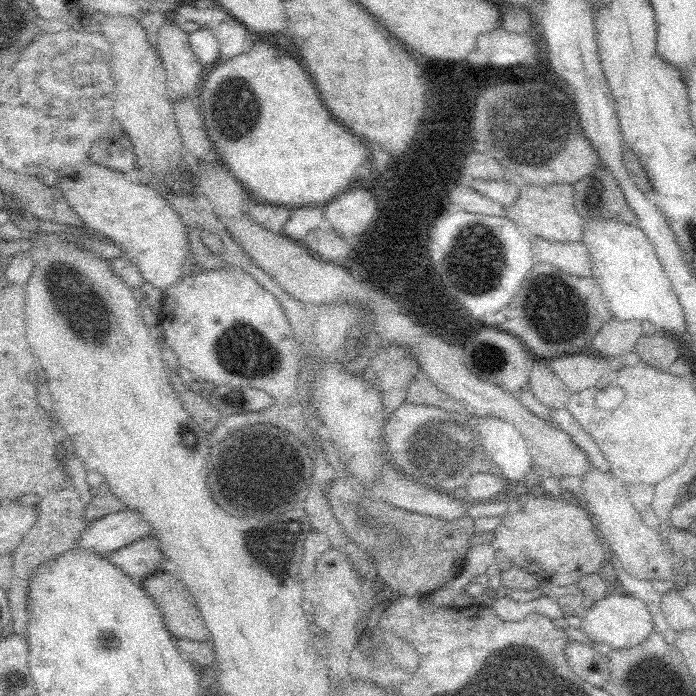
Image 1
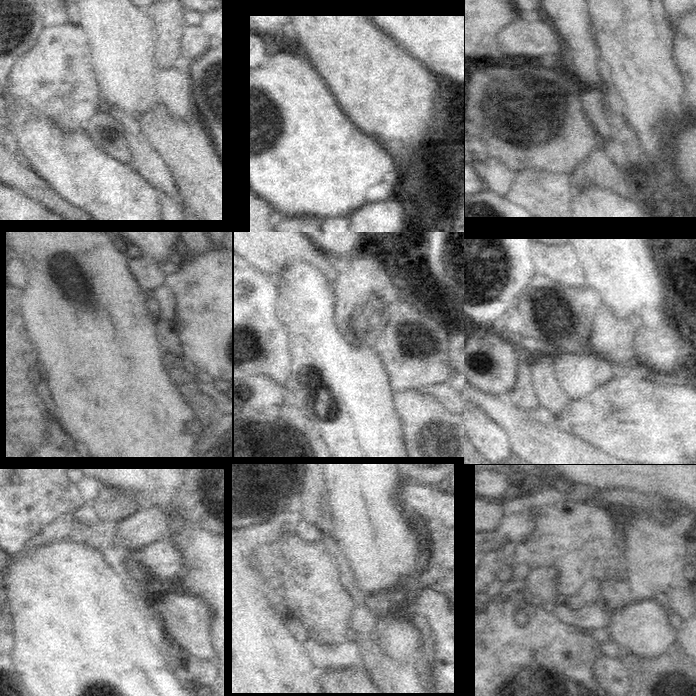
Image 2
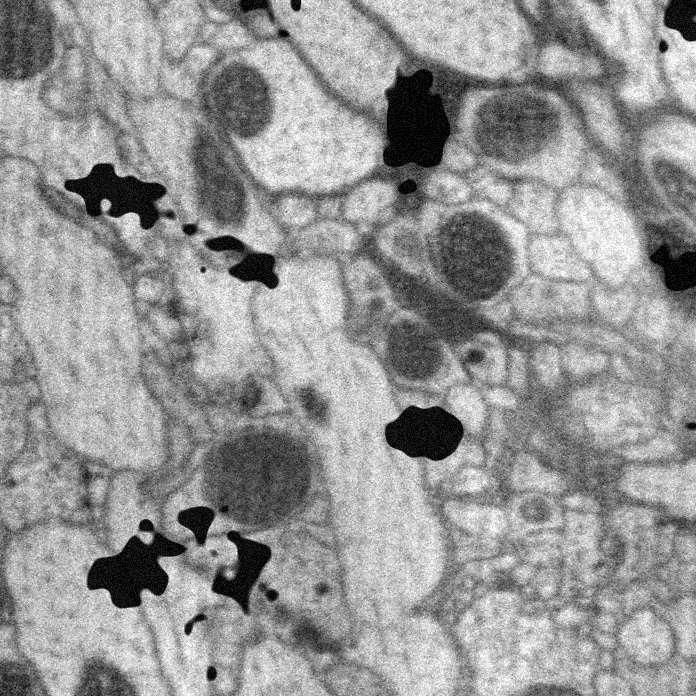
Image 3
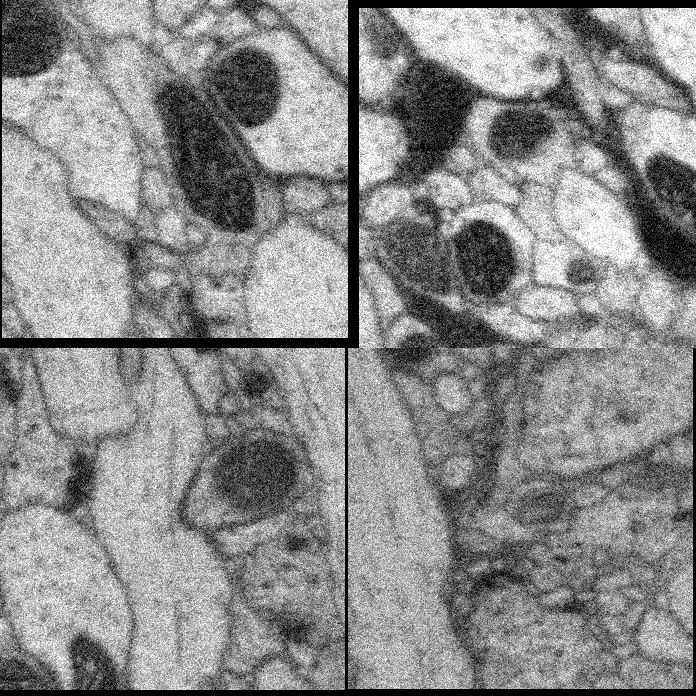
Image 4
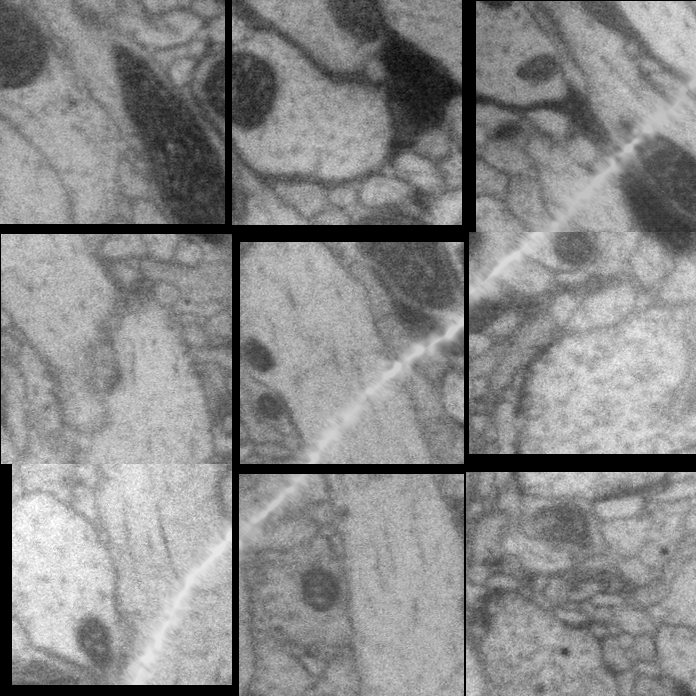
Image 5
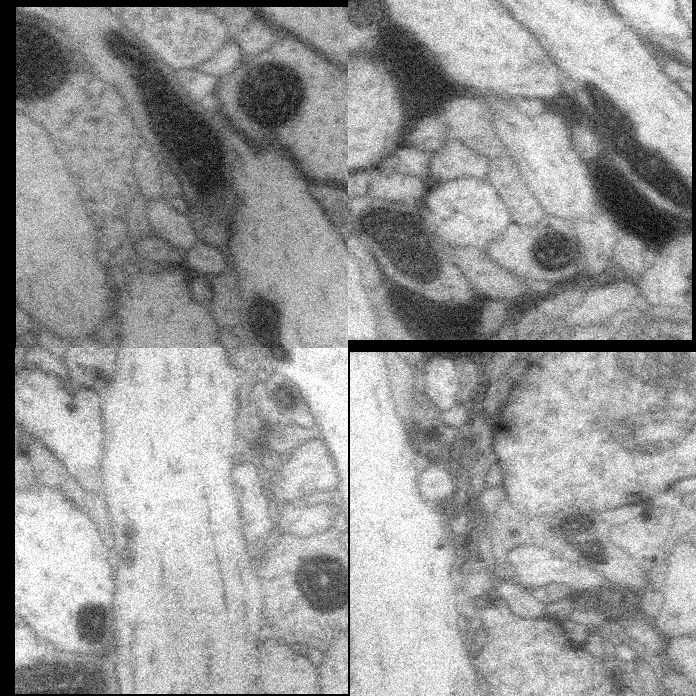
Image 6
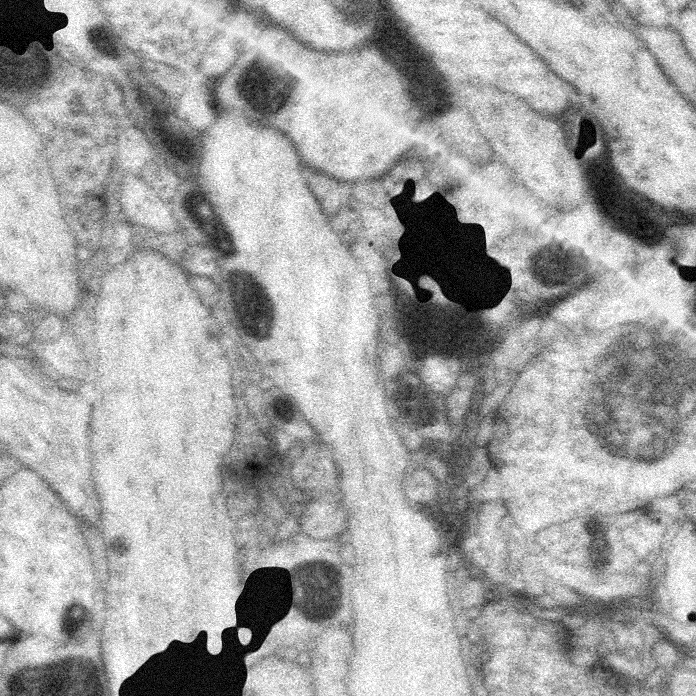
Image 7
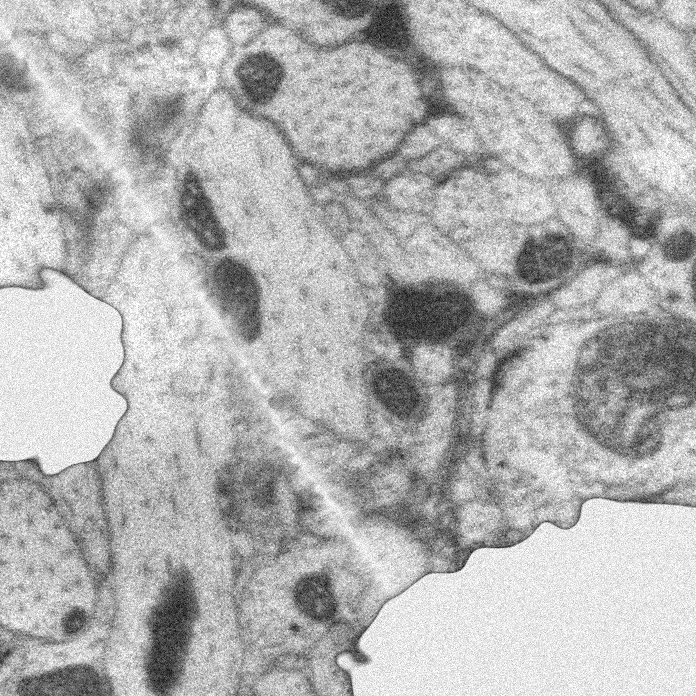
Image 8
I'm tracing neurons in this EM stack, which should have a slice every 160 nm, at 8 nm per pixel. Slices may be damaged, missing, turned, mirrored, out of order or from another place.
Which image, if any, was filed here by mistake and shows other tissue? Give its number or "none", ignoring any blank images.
none

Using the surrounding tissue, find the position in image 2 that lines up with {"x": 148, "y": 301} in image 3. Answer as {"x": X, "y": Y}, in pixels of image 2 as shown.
{"x": 154, "y": 293}

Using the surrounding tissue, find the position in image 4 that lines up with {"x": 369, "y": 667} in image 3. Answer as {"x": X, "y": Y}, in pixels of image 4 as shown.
{"x": 365, "y": 659}

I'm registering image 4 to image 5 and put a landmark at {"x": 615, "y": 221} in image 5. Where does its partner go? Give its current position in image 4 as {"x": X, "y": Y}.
{"x": 611, "y": 232}

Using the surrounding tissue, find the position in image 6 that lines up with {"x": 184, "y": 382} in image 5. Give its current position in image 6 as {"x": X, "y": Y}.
{"x": 202, "y": 373}

